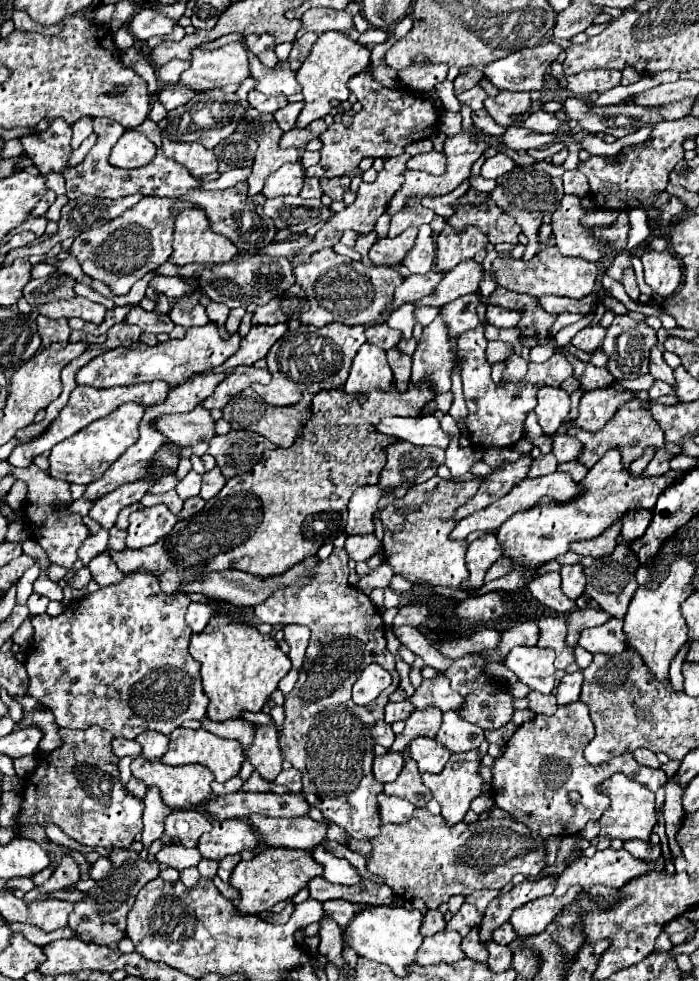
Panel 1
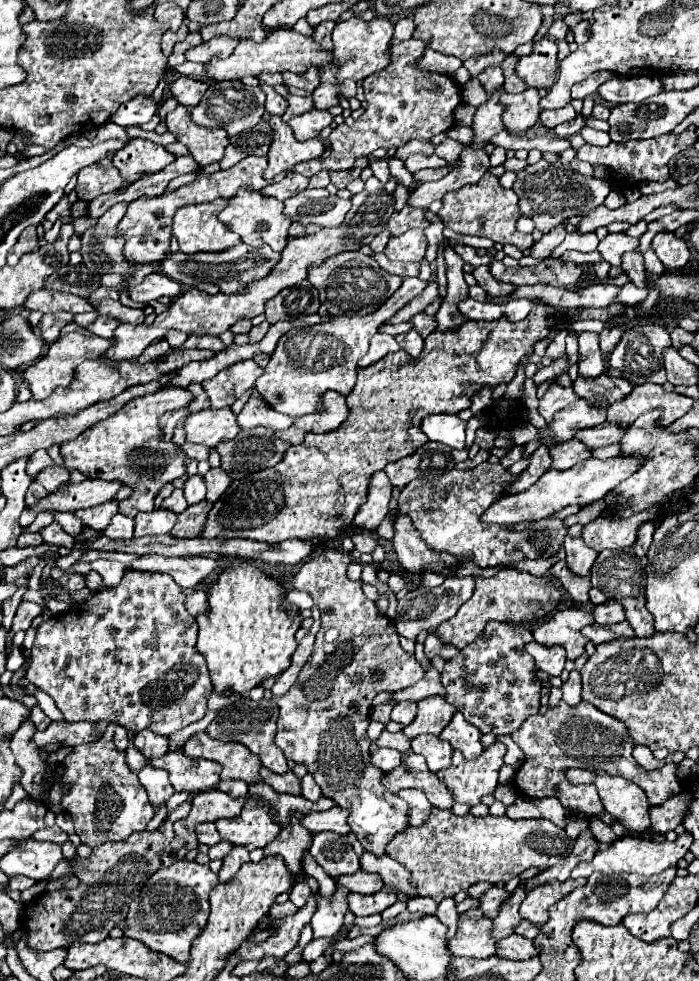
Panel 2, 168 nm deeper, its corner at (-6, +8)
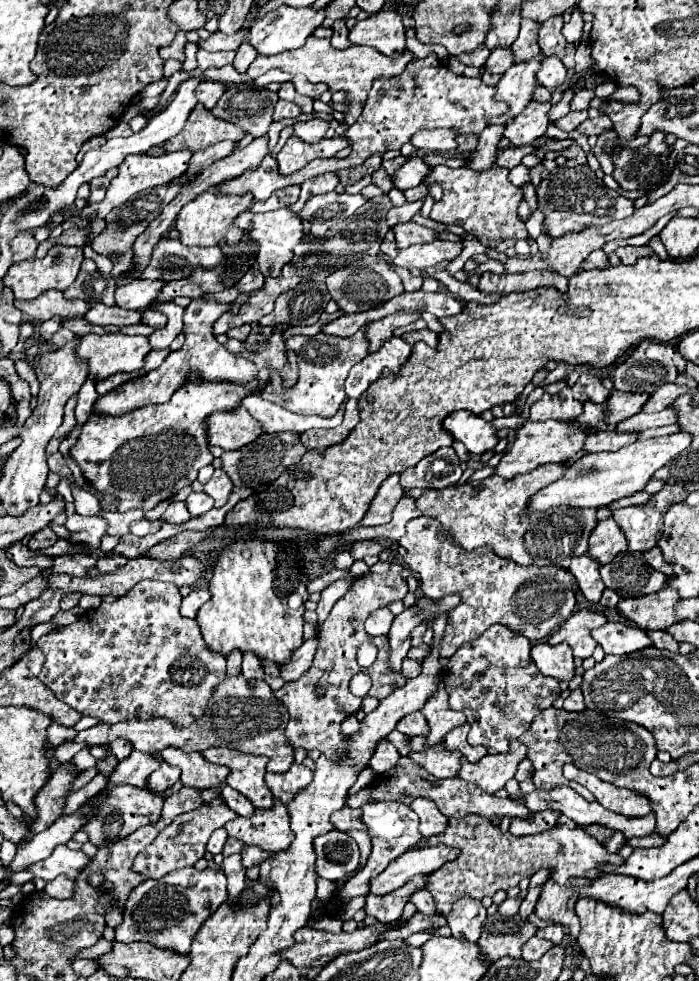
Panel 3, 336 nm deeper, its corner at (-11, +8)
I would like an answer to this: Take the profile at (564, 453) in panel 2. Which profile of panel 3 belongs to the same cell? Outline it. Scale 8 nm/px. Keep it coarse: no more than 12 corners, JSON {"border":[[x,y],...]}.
{"border":[[595,432],[587,452],[615,452],[637,440],[637,432]]}

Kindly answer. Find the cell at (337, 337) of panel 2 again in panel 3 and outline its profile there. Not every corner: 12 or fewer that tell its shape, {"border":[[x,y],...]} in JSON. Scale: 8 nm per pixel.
{"border":[[363,332],[291,336],[299,380],[261,396],[295,414],[331,418],[349,370],[367,356]]}

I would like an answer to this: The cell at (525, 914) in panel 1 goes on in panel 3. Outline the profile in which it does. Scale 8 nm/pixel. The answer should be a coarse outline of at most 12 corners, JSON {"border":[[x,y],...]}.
{"border":[[547,880],[535,914],[543,920],[579,928],[575,912],[567,908],[565,886]]}

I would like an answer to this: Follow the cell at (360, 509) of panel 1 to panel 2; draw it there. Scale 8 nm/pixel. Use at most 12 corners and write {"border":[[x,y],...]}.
{"border":[[386,472],[368,484],[354,526],[374,532],[388,514],[392,484]]}

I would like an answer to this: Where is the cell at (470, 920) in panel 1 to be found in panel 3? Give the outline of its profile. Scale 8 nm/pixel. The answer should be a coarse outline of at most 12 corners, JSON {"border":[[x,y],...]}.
{"border":[[507,898],[499,906],[501,916],[513,916],[519,912],[521,898]]}

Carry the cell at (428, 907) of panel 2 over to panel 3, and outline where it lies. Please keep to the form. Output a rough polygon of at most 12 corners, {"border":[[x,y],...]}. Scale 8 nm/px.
{"border":[[417,911],[403,928],[389,930],[383,940],[406,939],[414,933],[447,925],[438,913]]}

